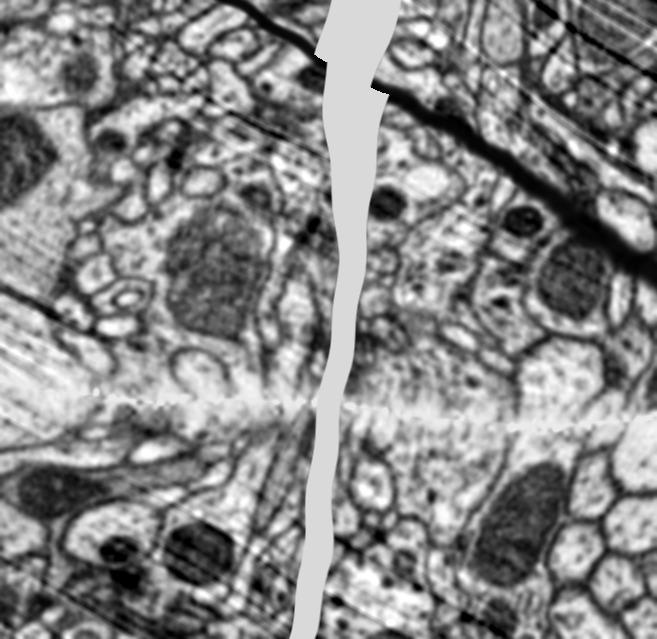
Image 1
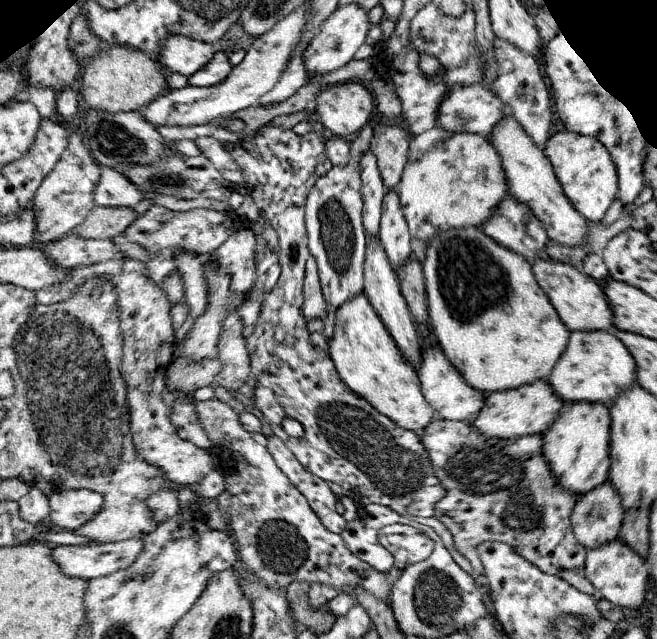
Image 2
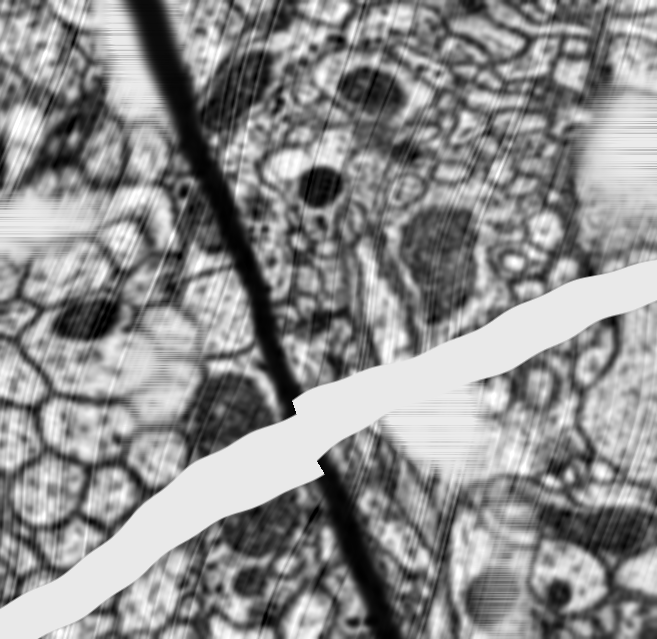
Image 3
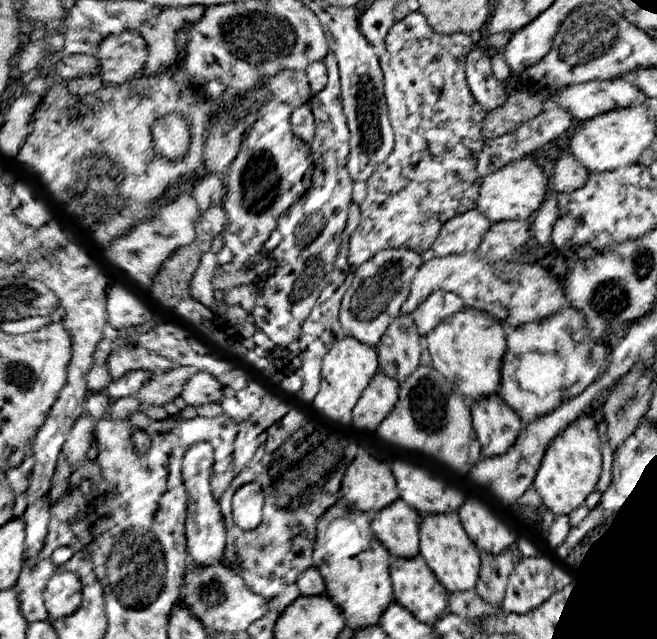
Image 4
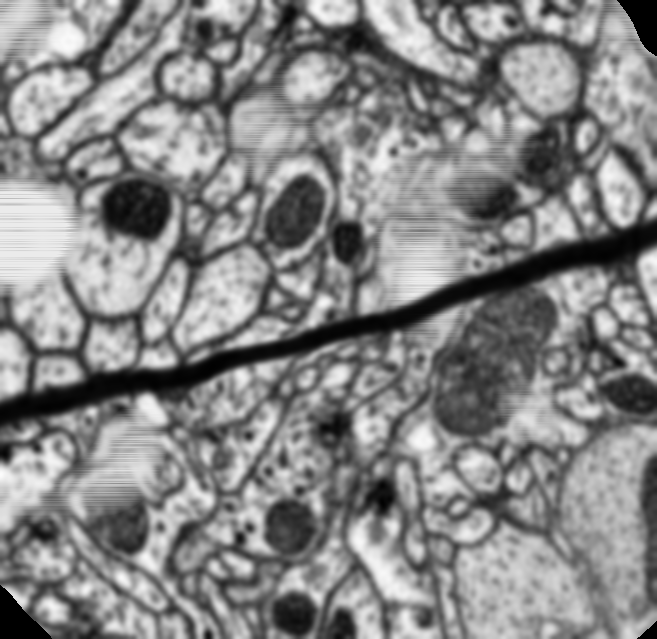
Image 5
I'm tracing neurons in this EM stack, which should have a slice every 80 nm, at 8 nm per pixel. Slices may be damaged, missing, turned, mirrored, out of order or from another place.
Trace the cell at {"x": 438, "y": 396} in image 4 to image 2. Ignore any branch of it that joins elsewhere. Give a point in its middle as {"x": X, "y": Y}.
{"x": 490, "y": 312}

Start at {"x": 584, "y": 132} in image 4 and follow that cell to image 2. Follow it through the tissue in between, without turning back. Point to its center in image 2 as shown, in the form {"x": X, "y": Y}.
{"x": 338, "y": 39}

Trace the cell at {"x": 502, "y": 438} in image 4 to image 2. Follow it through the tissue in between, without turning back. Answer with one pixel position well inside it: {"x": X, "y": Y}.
{"x": 513, "y": 224}

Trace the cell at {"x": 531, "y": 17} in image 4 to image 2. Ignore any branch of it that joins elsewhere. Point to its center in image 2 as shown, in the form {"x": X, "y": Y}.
{"x": 183, "y": 55}

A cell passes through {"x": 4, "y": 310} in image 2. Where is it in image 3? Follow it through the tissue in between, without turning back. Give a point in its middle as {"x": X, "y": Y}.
{"x": 438, "y": 238}

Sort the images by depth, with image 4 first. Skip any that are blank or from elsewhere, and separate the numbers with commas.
4, 3, 1, 5, 2

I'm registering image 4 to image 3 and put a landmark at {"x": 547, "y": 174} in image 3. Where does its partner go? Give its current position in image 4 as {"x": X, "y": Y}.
{"x": 46, "y": 66}

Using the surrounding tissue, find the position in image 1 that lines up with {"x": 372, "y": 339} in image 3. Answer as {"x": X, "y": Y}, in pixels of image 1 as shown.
{"x": 298, "y": 354}

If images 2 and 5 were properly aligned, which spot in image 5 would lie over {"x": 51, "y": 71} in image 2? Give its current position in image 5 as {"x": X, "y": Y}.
{"x": 610, "y": 95}

